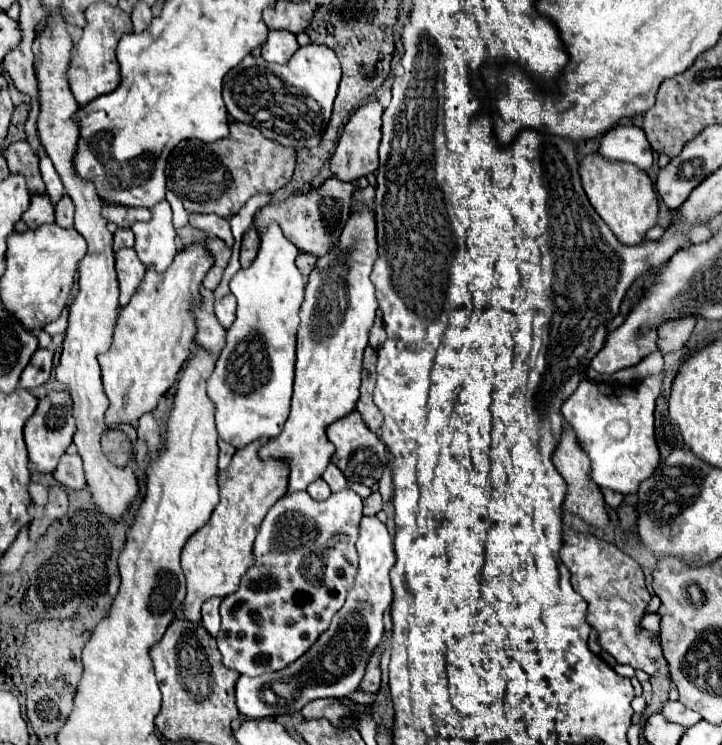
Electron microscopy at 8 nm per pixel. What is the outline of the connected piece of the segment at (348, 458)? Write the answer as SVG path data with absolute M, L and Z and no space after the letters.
M352 411L350 415L334 421L328 427L328 439L336 447L332 463L344 473L344 477L348 481L356 481L356 483L362 483L362 485L368 485L368 487L378 483L382 469L388 463L388 451L386 451L386 445L366 427L366 423L362 421L358 411Z

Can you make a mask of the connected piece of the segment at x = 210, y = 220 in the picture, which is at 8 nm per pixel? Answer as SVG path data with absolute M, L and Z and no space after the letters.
M190 215L190 225L204 231L206 235L220 237L228 247L234 245L234 237L230 233L230 223L216 215Z

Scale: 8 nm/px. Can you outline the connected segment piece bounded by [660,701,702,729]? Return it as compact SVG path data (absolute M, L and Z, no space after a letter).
M666 701L660 713L664 715L666 721L678 723L678 725L682 725L682 727L686 727L686 729L692 727L692 725L696 725L696 723L702 719L696 711L684 707L680 701Z

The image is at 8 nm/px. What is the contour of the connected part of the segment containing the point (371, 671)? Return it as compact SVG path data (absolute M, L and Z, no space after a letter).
M376 647L370 661L368 661L368 667L366 667L366 675L358 687L358 691L364 691L364 693L372 693L376 695L378 689L380 689L380 683L382 683L382 673L380 673L380 657L382 657L382 649Z

